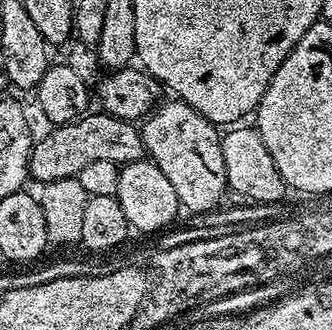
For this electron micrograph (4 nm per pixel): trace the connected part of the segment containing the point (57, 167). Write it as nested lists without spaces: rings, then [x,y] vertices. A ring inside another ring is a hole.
[[[102,111],[88,112],[77,121],[68,125],[57,125],[43,138],[31,146],[31,158],[27,171],[32,182],[46,183],[60,181],[65,177],[75,177],[83,168],[101,160],[113,163],[118,167],[134,161],[144,160],[145,148],[143,134],[138,124],[122,121]]]

